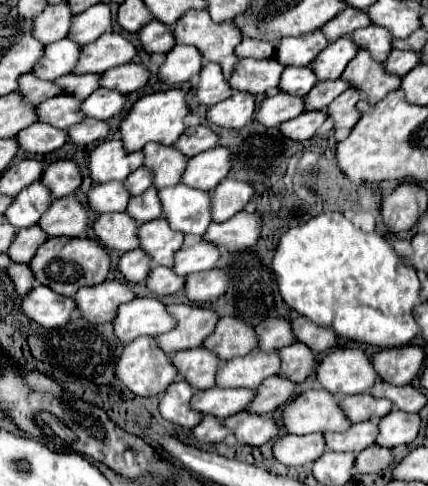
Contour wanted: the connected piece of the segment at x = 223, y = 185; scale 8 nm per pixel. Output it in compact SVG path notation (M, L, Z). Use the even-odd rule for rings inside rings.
M222 180L212 192L212 220L224 222L232 218L236 212L244 210L244 206L250 202L254 194L254 188L246 182L238 180Z

